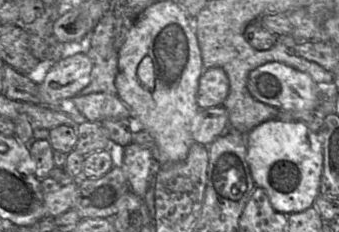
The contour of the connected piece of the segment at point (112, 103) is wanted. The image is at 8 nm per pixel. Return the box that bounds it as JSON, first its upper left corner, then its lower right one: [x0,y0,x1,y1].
[71,94,130,122]

